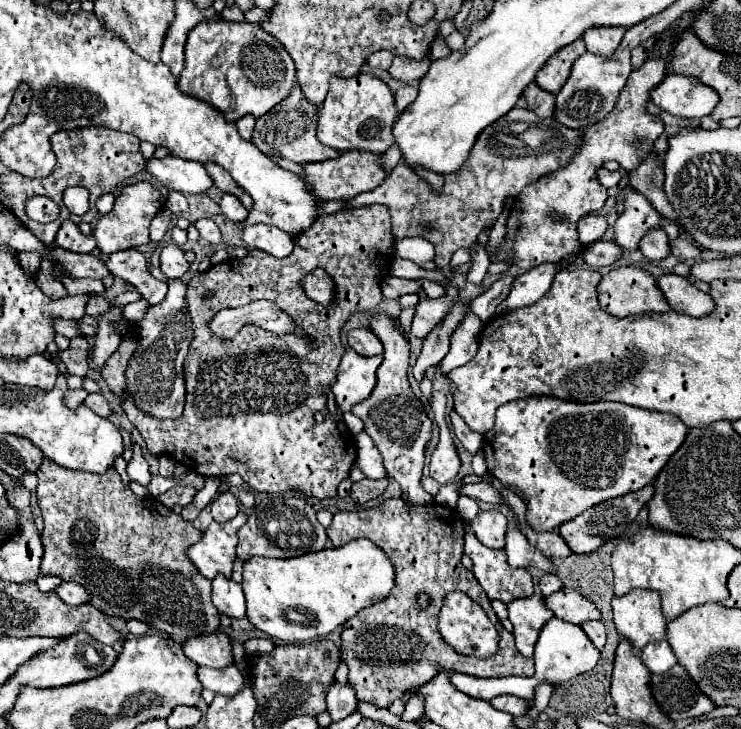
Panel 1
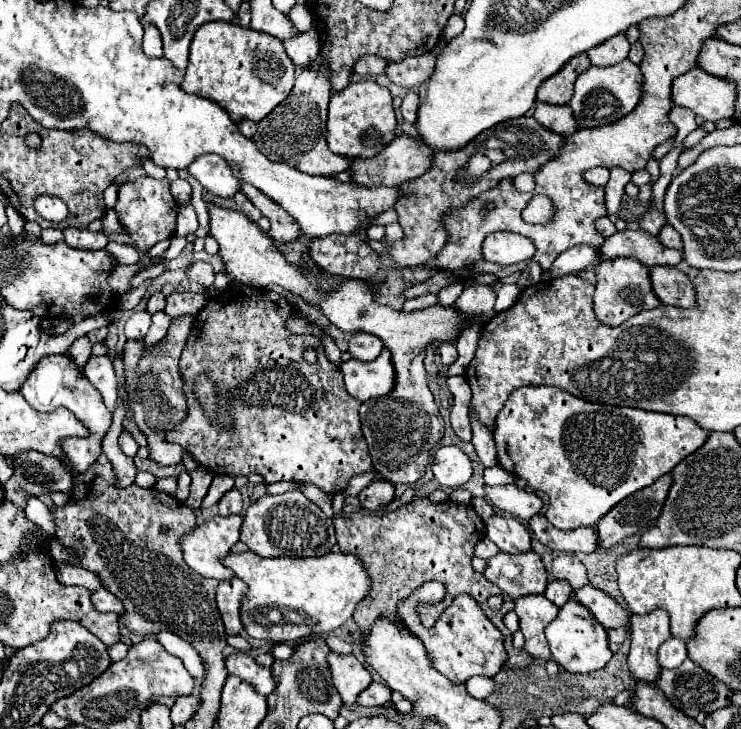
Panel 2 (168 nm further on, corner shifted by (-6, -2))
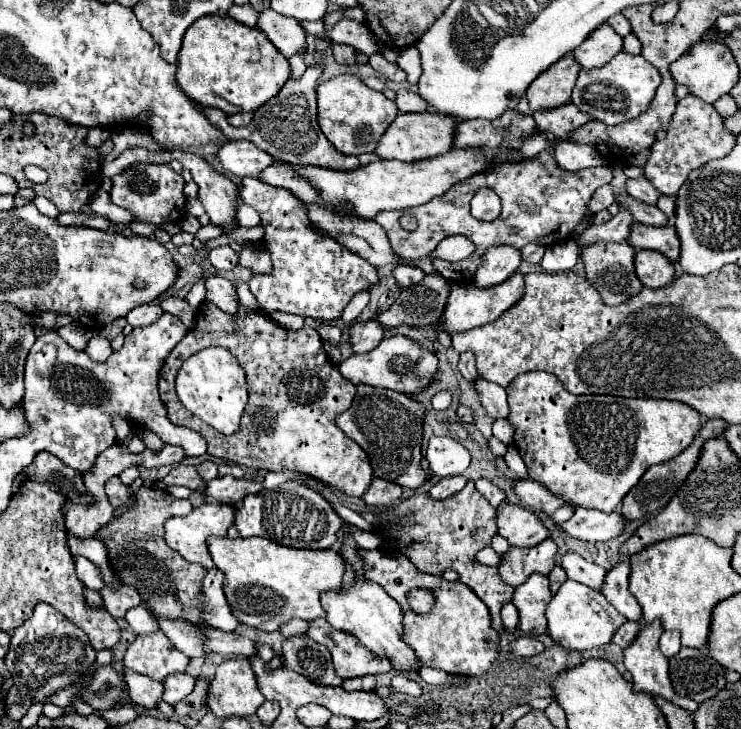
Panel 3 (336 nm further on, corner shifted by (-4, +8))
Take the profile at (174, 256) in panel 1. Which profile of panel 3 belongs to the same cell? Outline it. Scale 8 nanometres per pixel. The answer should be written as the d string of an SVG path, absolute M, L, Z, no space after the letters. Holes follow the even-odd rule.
M214 275L214 277L206 279L206 289L208 289L206 299L210 303L214 303L218 309L222 309L228 315L238 313L238 309L240 309L238 293L236 293L236 287L228 279Z

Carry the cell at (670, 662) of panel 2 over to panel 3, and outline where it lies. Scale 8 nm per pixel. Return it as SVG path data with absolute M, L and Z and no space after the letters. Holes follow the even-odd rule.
M664 631L660 637L660 651L670 659L680 651L680 633L676 631Z

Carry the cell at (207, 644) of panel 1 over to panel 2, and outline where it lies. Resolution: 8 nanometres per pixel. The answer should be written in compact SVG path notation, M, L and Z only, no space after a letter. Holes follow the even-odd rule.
M238 651L234 655L228 655L226 669L230 675L236 675L254 685L260 695L270 695L270 691L274 691L274 679L270 675L270 669L260 667L248 653Z

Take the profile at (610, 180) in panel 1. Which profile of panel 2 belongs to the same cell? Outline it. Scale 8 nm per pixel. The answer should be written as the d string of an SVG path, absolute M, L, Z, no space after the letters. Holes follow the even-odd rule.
M606 167L590 169L590 171L586 171L586 175L584 175L586 181L590 181L592 185L600 185L600 187L604 187L604 185L608 183L608 177L610 177L610 171L608 171Z

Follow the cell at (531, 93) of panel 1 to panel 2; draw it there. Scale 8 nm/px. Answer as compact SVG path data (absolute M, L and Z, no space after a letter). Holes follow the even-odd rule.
M536 101L534 119L538 119L538 123L550 127L550 131L558 135L570 135L572 131L576 131L576 123L568 105L550 105Z

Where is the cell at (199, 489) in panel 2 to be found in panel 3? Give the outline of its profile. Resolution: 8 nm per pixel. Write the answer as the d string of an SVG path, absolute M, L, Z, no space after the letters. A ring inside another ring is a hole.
M204 461L204 463L198 467L198 473L200 473L200 477L202 477L204 481L212 481L212 479L216 479L216 477L218 477L216 463L212 463L212 461Z

